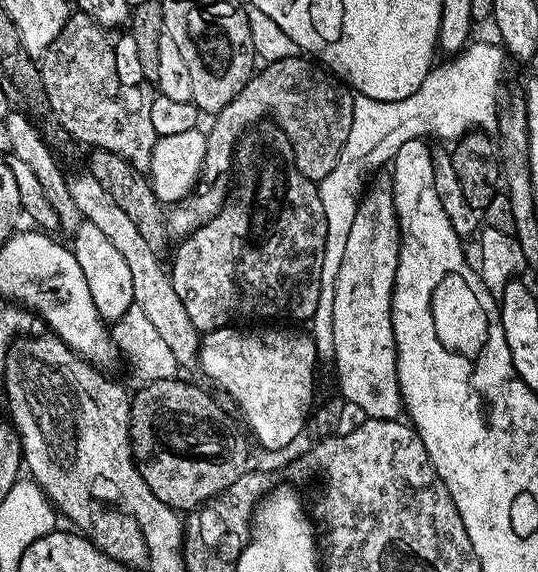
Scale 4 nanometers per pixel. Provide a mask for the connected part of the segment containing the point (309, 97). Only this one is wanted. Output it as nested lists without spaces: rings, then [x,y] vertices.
[[[299,55],[285,57],[281,61],[273,61],[266,64],[262,69],[256,70],[250,81],[245,85],[245,89],[241,89],[241,93],[237,97],[233,97],[233,101],[229,101],[229,105],[225,105],[225,109],[221,109],[212,118],[215,120],[211,123],[211,131],[206,132],[208,160],[234,160],[235,149],[239,146],[248,128],[252,125],[262,124],[266,120],[263,119],[266,115],[272,115],[275,118],[272,119],[274,126],[278,127],[291,143],[295,168],[305,177],[316,181],[329,177],[329,173],[333,173],[333,169],[345,149],[353,125],[355,95],[351,88],[336,76],[324,70],[318,62]]]

